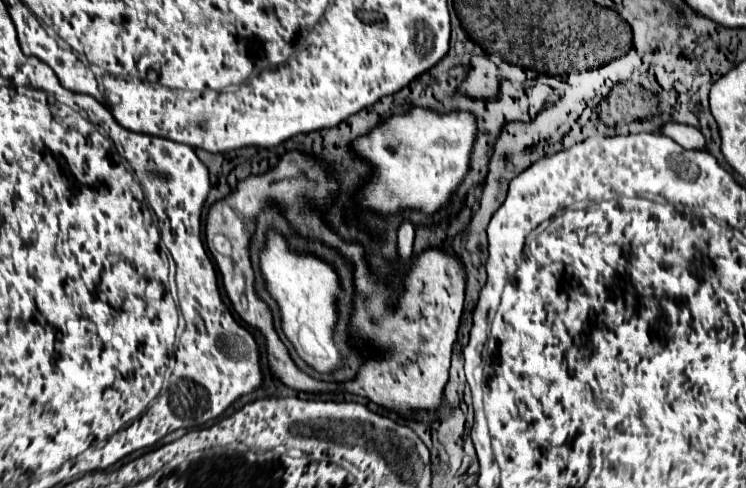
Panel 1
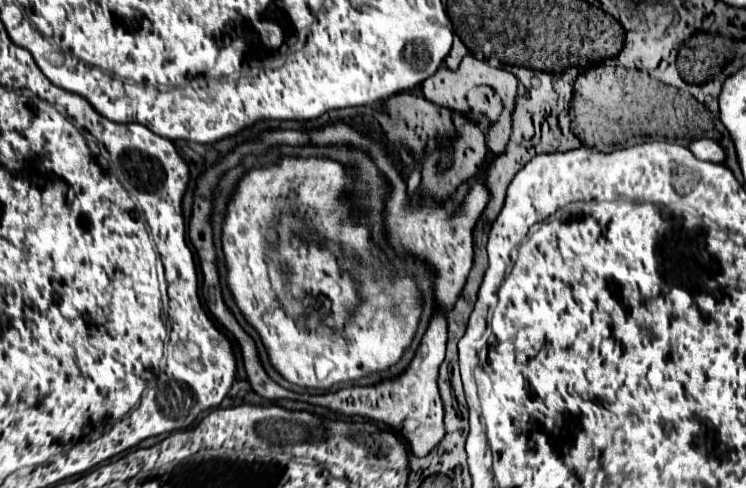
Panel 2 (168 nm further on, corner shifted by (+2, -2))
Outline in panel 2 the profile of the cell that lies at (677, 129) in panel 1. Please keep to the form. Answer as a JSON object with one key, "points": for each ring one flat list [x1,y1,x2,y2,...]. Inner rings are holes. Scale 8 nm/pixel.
{"points":[[696,139,688,145,688,149,702,161,714,161,714,163,722,163,724,161,724,151,718,143,714,143,712,139]]}

